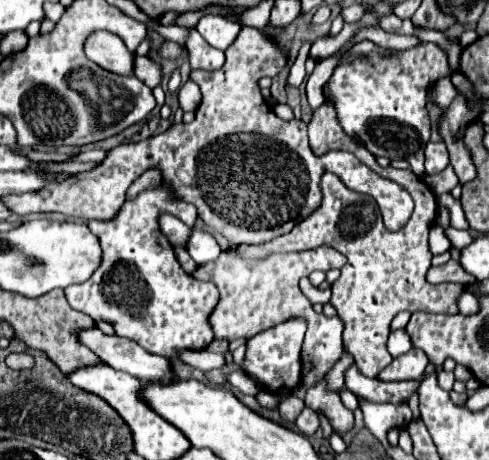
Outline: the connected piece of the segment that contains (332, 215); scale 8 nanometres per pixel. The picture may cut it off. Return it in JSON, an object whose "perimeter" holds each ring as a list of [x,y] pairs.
{"perimeter":[[[330,98],[324,100],[324,104],[320,108],[314,110],[312,120],[308,122],[308,134],[310,134],[310,146],[316,154],[324,154],[328,150],[350,150],[360,162],[364,162],[370,170],[374,170],[378,176],[394,180],[396,184],[400,184],[404,190],[408,190],[408,194],[414,198],[414,212],[412,218],[408,220],[408,224],[404,228],[400,228],[398,232],[390,232],[384,228],[382,224],[382,216],[380,210],[376,208],[374,200],[368,200],[368,196],[356,194],[350,188],[346,188],[340,178],[336,174],[324,174],[320,180],[320,188],[322,188],[322,204],[316,212],[312,212],[308,218],[304,218],[300,224],[296,224],[292,228],[292,232],[278,236],[276,240],[268,242],[268,244],[260,244],[260,246],[234,246],[234,252],[240,252],[240,256],[268,256],[270,252],[300,252],[300,250],[312,250],[314,246],[332,246],[334,250],[338,250],[340,254],[344,254],[348,258],[348,262],[342,266],[342,274],[340,278],[332,284],[332,295],[330,304],[336,308],[340,320],[344,322],[344,350],[348,354],[352,354],[354,364],[362,370],[364,376],[368,378],[378,378],[378,374],[392,362],[392,356],[386,350],[386,340],[390,334],[390,322],[392,318],[400,312],[400,310],[408,310],[408,312],[438,312],[438,314],[458,314],[458,298],[464,290],[464,286],[460,284],[430,284],[426,282],[426,272],[430,268],[430,260],[432,254],[428,250],[428,230],[436,220],[436,212],[438,212],[438,204],[436,204],[436,196],[434,192],[418,178],[416,182],[416,174],[412,170],[394,170],[394,168],[382,168],[376,158],[360,144],[352,144],[352,148],[346,148],[342,140],[350,140],[346,136],[346,132],[340,128],[338,118],[336,118],[336,110],[334,110],[334,102]]]}

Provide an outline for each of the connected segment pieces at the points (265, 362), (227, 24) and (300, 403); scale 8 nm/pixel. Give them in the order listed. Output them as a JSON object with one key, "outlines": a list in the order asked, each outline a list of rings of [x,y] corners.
{"outlines":[[[[290,318],[274,328],[268,328],[246,342],[246,360],[240,370],[252,376],[272,394],[290,394],[292,388],[300,382],[301,347],[307,322],[304,318]]],[[[204,14],[200,18],[200,22],[196,24],[196,30],[202,34],[202,38],[218,48],[218,50],[226,50],[238,36],[240,26],[236,22],[232,22],[230,18],[222,18],[216,14]]],[[[288,396],[284,402],[280,402],[280,416],[288,422],[294,422],[296,416],[304,410],[304,400],[296,398],[296,396]]]]}

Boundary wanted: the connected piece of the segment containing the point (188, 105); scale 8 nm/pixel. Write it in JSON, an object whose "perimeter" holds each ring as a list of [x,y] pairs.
{"perimeter":[[[188,80],[188,82],[178,90],[179,106],[184,112],[194,112],[196,108],[198,108],[198,104],[200,104],[200,96],[198,96],[198,92],[194,92],[192,88],[194,88],[194,82]]]}

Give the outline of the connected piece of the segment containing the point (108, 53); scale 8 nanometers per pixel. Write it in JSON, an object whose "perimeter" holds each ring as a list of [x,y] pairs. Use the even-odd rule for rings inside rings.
{"perimeter":[[[94,32],[86,40],[86,56],[96,62],[100,68],[120,74],[120,76],[132,76],[134,74],[134,52],[130,52],[124,42],[110,32]]]}

